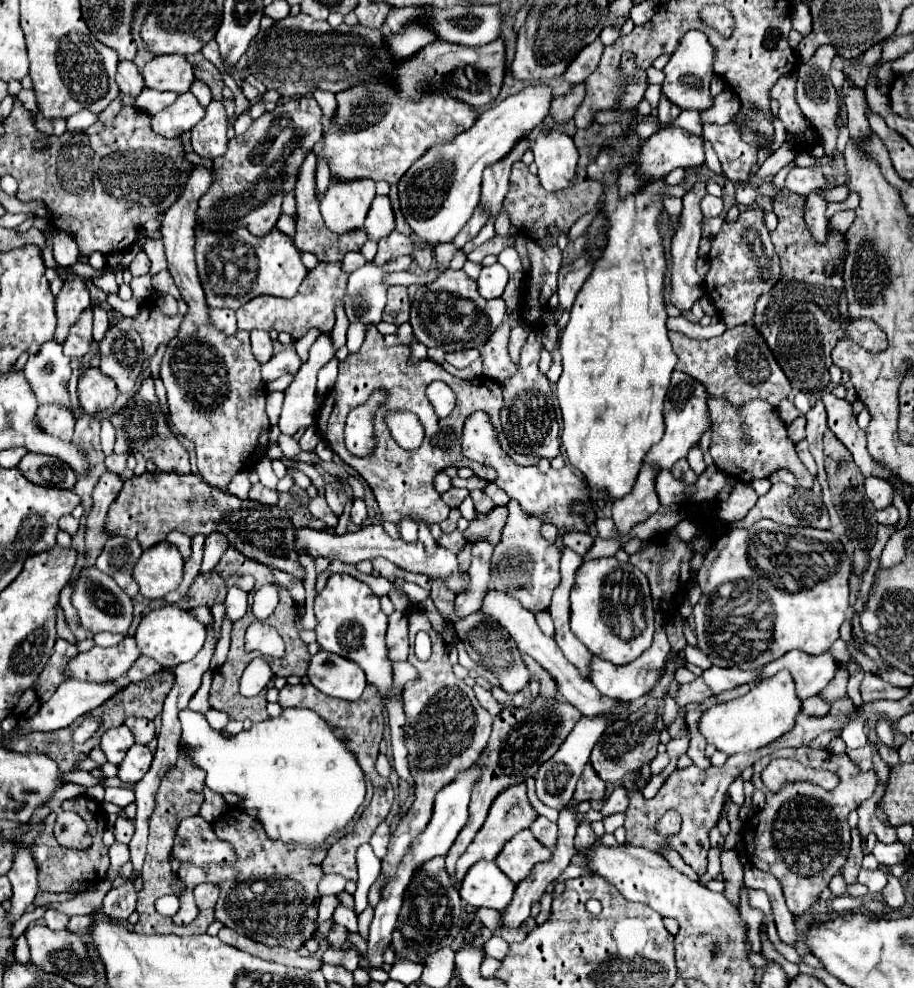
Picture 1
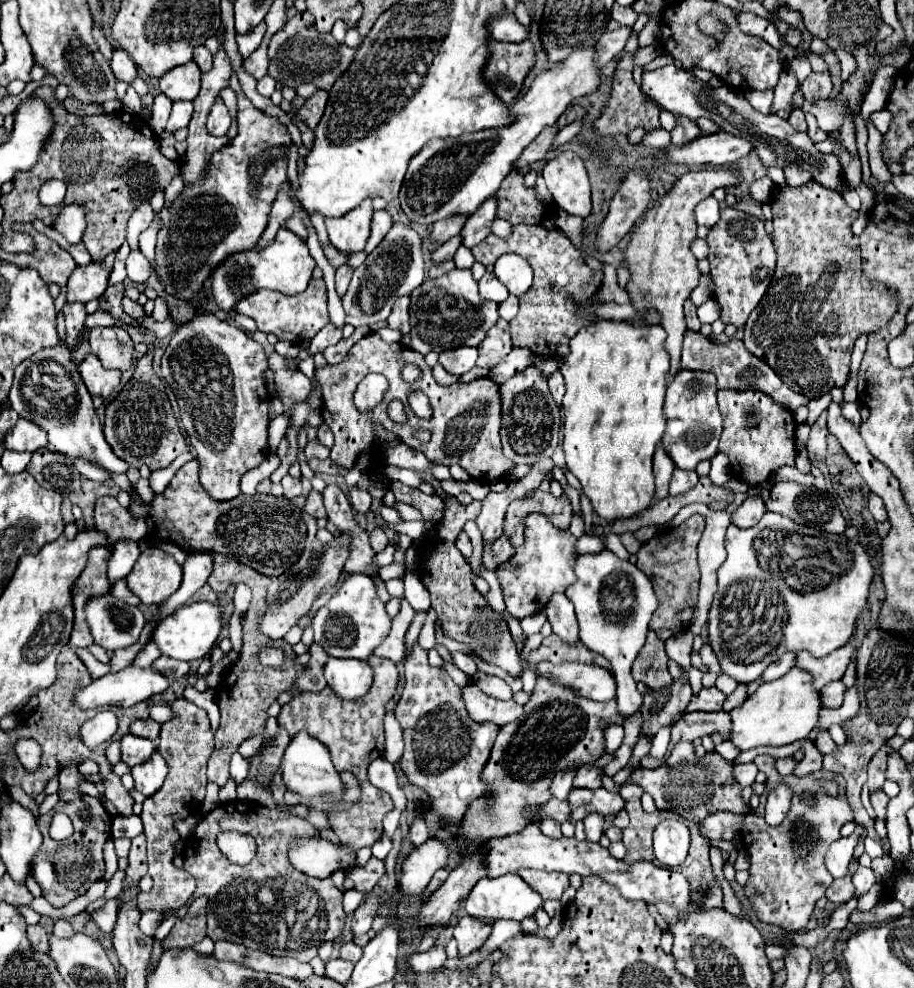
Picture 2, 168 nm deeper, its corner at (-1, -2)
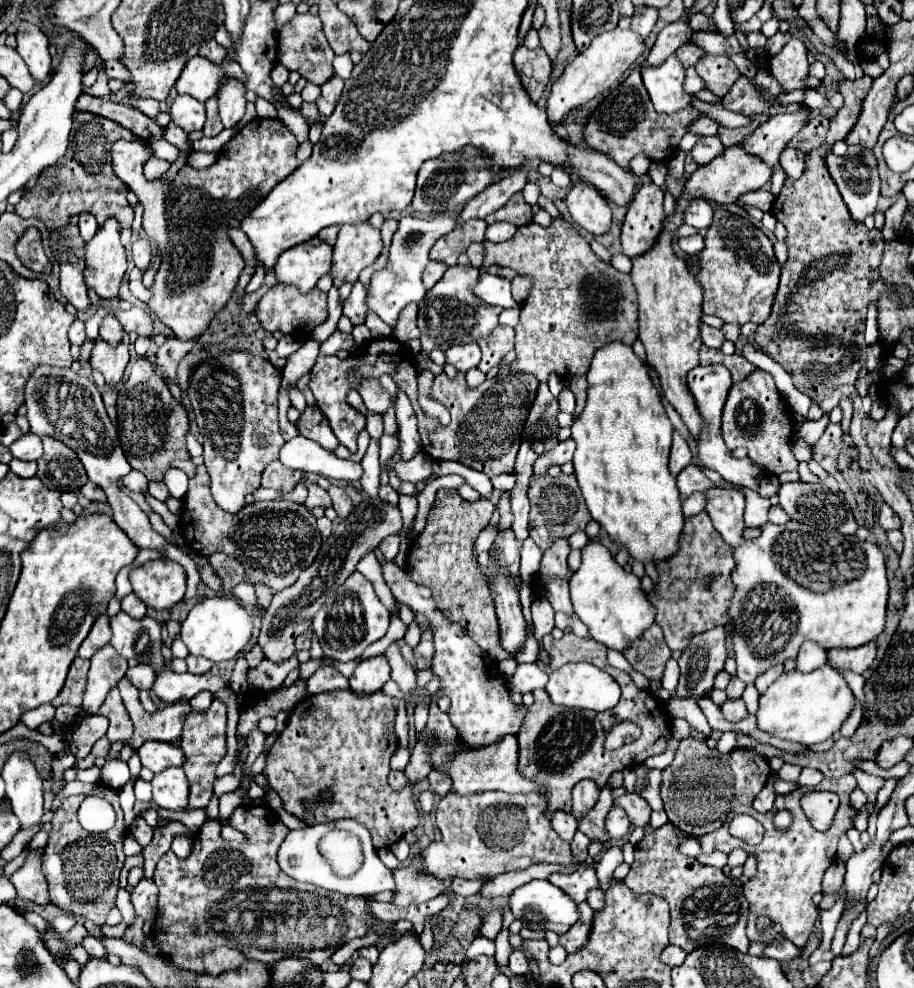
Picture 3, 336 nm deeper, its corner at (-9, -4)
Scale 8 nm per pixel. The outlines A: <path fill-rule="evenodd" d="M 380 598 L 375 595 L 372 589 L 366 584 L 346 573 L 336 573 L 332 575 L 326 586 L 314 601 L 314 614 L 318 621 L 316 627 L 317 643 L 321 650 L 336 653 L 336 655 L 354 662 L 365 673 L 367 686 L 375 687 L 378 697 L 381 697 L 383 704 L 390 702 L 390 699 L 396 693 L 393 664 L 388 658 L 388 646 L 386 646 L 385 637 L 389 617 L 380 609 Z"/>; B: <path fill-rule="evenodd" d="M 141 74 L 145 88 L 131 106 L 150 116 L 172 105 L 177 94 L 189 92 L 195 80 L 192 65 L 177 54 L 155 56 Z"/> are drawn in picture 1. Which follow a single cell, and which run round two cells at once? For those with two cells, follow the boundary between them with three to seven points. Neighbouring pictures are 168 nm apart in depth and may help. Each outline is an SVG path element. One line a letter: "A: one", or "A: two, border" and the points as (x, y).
A: one
B: two, border (145, 88), (173, 91), (176, 94)

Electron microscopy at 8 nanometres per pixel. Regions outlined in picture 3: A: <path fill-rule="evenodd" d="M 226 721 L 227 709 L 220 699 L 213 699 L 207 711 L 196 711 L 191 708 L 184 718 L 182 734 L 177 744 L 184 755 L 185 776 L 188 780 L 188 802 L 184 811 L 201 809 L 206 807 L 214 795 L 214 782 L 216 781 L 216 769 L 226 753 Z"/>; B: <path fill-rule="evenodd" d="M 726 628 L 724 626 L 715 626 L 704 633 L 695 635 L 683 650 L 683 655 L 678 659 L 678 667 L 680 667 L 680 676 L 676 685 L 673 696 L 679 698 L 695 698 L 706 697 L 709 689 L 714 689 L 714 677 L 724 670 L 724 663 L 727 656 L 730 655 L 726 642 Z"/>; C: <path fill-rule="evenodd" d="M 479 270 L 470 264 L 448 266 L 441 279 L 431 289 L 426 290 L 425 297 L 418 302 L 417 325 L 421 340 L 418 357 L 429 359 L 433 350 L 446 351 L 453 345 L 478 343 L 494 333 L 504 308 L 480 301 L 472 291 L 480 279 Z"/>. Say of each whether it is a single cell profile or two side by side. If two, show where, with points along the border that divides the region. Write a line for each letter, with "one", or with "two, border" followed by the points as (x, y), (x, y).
A: one
B: one
C: one

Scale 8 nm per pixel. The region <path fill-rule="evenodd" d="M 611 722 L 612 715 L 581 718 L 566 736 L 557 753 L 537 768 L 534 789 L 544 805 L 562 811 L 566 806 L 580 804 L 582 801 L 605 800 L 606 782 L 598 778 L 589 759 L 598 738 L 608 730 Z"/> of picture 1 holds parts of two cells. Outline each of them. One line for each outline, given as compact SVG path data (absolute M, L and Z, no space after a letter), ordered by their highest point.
M599 715L599 717L583 717L576 723L574 729L566 736L557 753L537 768L535 775L535 793L544 805L562 811L572 802L578 780L582 770L589 763L591 751L597 744L598 738L608 730L612 722L612 715Z
M589 762L585 765L585 769L582 770L580 779L572 802L569 806L573 804L580 804L582 801L592 801L595 800L605 800L606 782L598 778L598 773L594 771L592 764Z

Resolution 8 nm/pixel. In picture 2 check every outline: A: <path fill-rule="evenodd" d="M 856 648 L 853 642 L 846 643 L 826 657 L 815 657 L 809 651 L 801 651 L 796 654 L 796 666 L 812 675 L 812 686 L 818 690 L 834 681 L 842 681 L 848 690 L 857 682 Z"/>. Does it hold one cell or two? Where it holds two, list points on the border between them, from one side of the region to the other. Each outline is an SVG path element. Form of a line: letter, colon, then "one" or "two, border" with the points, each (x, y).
A: two, border (853, 658), (844, 669), (840, 680)

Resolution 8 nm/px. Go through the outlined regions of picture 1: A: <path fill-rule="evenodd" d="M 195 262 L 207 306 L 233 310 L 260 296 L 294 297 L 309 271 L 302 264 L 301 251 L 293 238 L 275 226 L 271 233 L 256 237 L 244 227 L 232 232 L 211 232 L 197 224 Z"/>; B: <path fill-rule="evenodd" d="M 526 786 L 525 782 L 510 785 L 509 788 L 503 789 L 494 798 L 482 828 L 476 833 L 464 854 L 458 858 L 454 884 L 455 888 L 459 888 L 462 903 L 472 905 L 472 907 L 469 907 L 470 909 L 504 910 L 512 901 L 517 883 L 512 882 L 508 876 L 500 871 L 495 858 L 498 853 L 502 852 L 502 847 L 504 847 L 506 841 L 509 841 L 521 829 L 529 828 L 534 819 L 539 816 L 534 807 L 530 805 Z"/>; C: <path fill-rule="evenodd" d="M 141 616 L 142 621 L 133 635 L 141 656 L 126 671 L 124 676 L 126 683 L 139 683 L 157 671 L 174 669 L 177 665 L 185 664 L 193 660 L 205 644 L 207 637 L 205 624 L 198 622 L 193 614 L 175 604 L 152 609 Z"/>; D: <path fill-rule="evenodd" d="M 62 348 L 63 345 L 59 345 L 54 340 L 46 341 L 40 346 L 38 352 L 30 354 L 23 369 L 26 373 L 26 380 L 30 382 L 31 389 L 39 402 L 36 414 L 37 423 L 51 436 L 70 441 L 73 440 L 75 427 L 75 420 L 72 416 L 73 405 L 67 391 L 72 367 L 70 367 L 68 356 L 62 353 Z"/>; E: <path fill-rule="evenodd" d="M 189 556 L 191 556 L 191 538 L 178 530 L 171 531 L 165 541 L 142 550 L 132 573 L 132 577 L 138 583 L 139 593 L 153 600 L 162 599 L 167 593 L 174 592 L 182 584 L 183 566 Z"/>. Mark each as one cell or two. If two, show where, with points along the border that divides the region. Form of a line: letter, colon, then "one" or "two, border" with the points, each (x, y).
A: one
B: two, border (494, 860), (478, 860), (465, 873), (459, 888)
C: two, border (141, 655), (144, 654), (153, 658), (163, 668)
D: two, border (39, 404), (57, 403), (71, 411)
E: two, border (166, 540), (177, 546), (179, 553), (184, 559)

